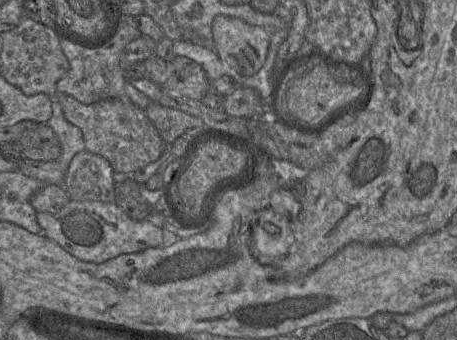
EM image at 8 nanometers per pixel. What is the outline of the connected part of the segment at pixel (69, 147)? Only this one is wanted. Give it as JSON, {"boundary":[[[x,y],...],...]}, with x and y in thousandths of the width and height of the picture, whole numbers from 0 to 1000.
{"boundary":[[[125,271],[120,282],[112,285],[112,315],[114,315],[114,341],[105,353],[103,368],[114,376],[125,406],[129,409],[133,426],[133,456],[123,471],[131,485],[133,497],[140,506],[147,506],[151,482],[158,465],[173,447],[186,441],[186,415],[177,379],[160,365],[155,365],[140,341],[133,306],[125,291]]]}

